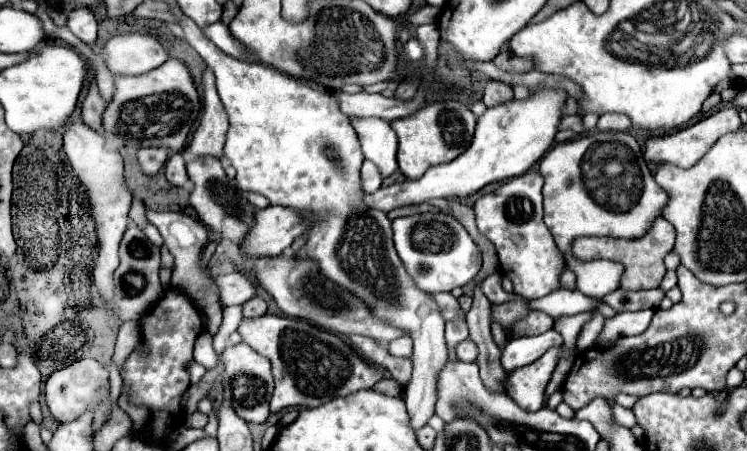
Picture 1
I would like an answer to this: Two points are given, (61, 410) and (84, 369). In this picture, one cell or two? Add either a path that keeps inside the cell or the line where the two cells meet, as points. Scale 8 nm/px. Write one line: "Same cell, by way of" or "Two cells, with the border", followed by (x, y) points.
Same cell, by way of (72, 389)

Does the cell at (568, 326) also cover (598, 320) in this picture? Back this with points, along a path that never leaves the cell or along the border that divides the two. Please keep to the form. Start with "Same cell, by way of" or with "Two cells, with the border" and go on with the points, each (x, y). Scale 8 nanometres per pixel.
Two cells, with the border (576, 345), (576, 338), (577, 336), (579, 336), (579, 332), (582, 330), (583, 324), (585, 324), (587, 320), (591, 320), (592, 313)

